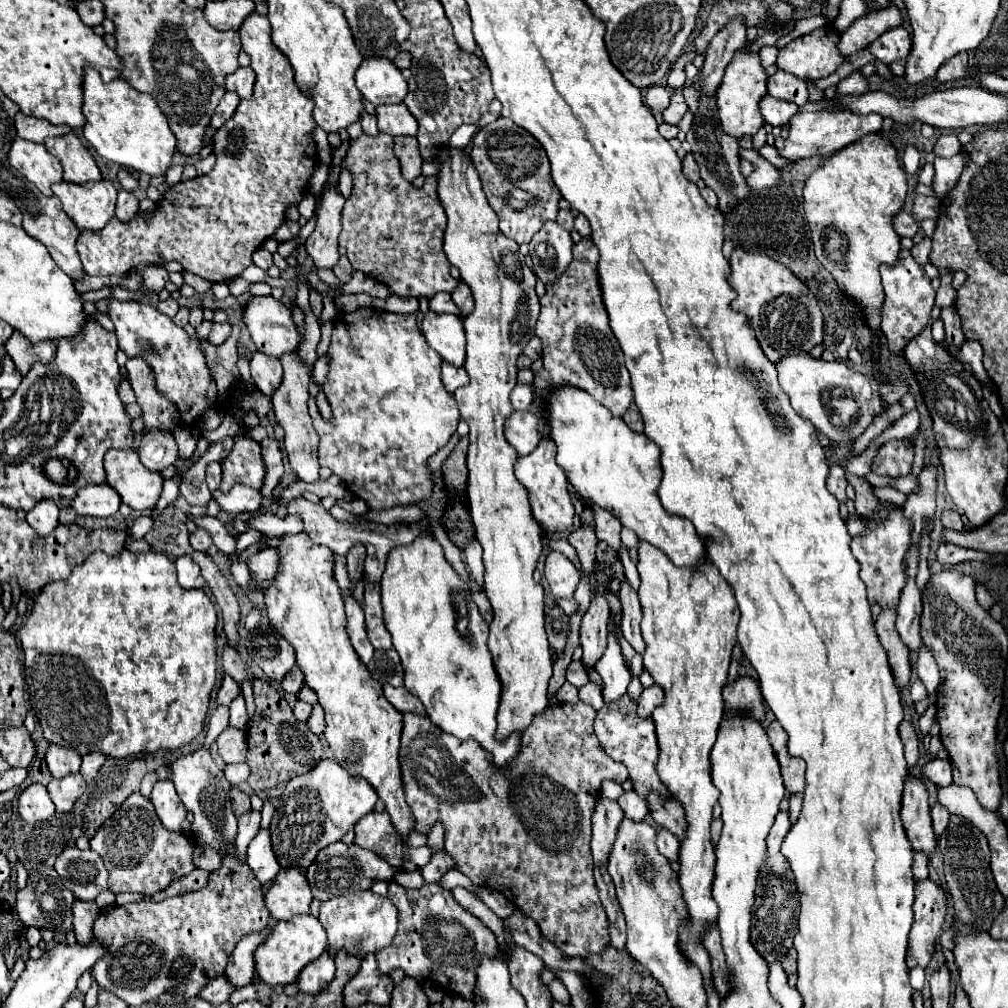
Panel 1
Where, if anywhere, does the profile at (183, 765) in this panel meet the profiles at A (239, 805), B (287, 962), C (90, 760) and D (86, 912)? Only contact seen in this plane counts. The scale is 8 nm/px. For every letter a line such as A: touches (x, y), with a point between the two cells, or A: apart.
A: touches (231, 803)
B: apart
C: apart
D: apart

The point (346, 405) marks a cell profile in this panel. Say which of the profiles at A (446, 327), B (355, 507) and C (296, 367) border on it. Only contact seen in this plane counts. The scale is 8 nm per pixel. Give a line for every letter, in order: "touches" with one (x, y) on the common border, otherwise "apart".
A: touches (429, 345)
B: touches (364, 501)
C: touches (314, 431)

